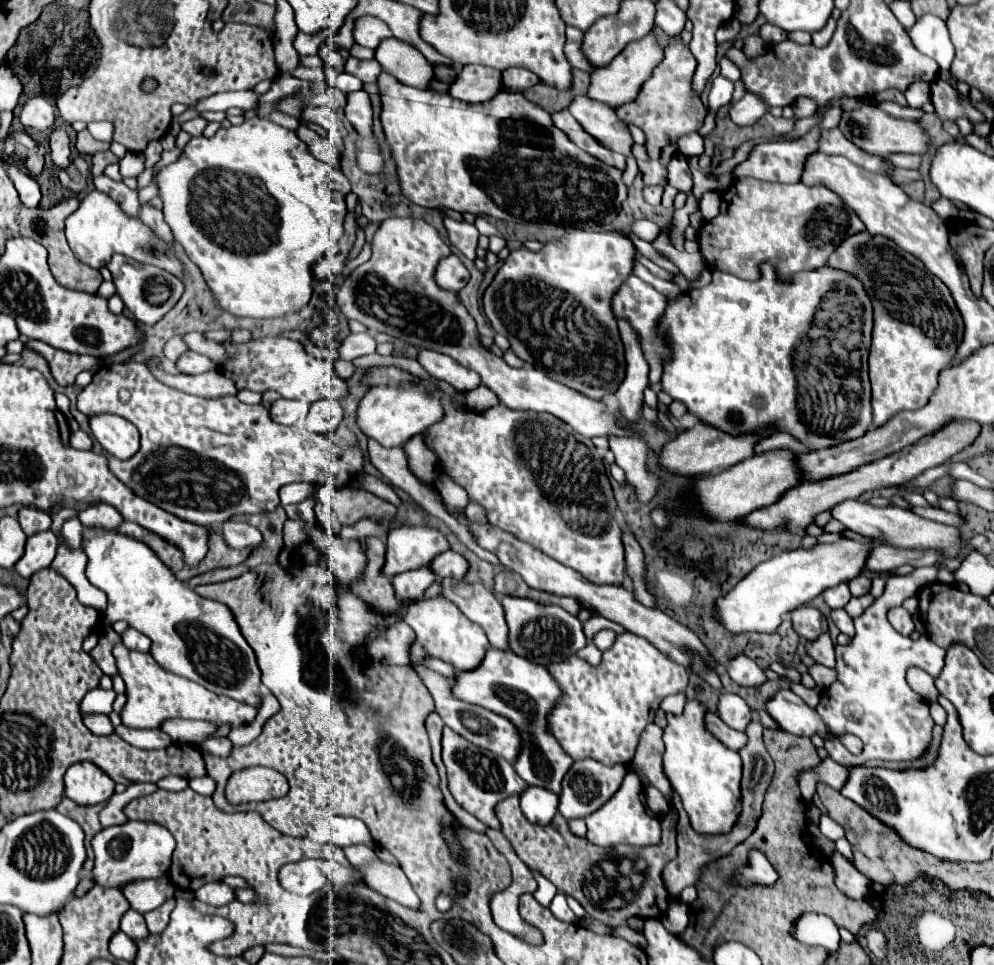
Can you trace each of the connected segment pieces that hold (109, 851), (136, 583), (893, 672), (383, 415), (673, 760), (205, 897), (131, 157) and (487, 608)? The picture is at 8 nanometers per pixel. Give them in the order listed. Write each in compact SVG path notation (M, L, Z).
M127 821L125 825L107 827L107 829L99 831L91 839L91 847L95 853L95 867L93 867L95 885L123 889L125 885L129 885L133 881L159 879L159 877L169 875L175 839L165 827L161 827L157 823Z
M91 529L91 531L85 531L85 547L83 549L89 557L87 579L95 587L105 591L109 597L109 607L105 611L107 623L121 619L121 621L127 621L133 629L147 635L151 639L149 653L153 653L153 657L157 659L157 663L163 669L169 669L171 673L191 679L217 695L225 695L235 701L259 707L261 681L259 681L257 665L251 661L251 657L255 653L247 645L247 641L243 639L241 631L237 629L237 621L235 621L231 609L225 609L225 605L197 595L191 587L187 587L179 579L175 579L175 575L141 541L133 541L131 537L119 535L115 531Z
M919 567L905 577L889 577L879 599L855 619L855 637L849 645L835 645L837 681L821 691L821 701L815 707L821 719L833 733L853 733L863 741L863 753L851 755L841 743L827 741L825 749L833 761L841 765L863 765L871 759L883 761L913 761L927 753L931 745L931 731L935 721L929 715L929 703L917 695L905 681L911 665L923 667L929 675L939 677L945 651L937 647L927 635L919 641L899 635L887 621L887 611L901 605L907 597L917 595L919 589L937 581L937 567Z
M423 381L425 391L419 387L395 387L395 385L379 385L365 393L365 397L357 405L357 425L367 439L375 439L383 447L401 447L413 435L423 433L429 425L443 417L443 407L437 397L431 397L431 391L439 387L431 381Z
M693 699L687 701L681 715L667 715L669 723L663 733L663 771L671 787L679 793L691 827L697 833L727 833L741 811L741 757L737 751L731 751L711 737L705 729L705 713L707 707Z
M213 881L213 883L205 883L203 887L197 889L195 897L203 903L209 903L209 905L227 905L235 899L233 895L233 889L227 887L225 883L221 881Z
M127 151L127 155L119 161L119 167L121 167L121 177L137 177L145 167L143 167L143 161L145 157L141 153L133 153L133 151Z
M441 579L441 583L441 595L451 599L467 619L485 629L489 645L495 649L509 651L509 629L505 625L505 611L501 607L501 601L481 583L469 585L457 579Z

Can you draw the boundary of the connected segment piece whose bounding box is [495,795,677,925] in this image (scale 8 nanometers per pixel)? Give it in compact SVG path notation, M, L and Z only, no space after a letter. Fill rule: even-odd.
M507 797L497 807L495 813L501 821L501 831L511 841L513 849L521 857L521 861L541 871L561 893L575 897L589 917L605 923L605 925L621 925L629 917L661 917L667 905L667 891L661 881L663 867L677 857L675 843L675 825L677 811L671 807L667 815L661 817L663 837L661 843L647 849L631 849L627 845L619 845L617 849L601 849L587 839L577 839L569 833L567 819L563 815L555 815L549 825L533 825L525 819L519 809L519 797Z

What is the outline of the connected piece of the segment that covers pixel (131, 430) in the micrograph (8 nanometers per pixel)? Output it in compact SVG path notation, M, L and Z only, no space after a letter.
M97 413L89 417L93 437L105 451L119 459L129 459L139 449L139 431L131 421L117 417L115 413Z

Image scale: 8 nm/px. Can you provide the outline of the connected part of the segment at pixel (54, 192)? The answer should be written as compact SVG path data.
M45 159L45 169L43 169L43 173L39 177L43 177L45 171L47 171L47 181L39 181L39 187L41 187L41 203L39 203L39 207L41 209L49 209L49 207L57 205L59 201L69 199L73 195L71 191L67 191L59 183L59 179L57 179L59 167L51 159Z

